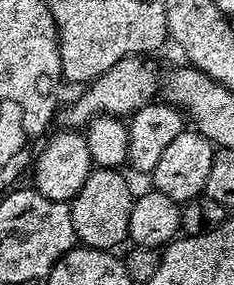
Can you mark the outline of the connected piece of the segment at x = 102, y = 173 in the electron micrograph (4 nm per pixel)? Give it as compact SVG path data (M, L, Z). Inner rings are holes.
M92 168L89 179L85 179L81 191L77 191L69 203L73 215L73 231L86 248L115 251L122 241L128 240L133 192L131 193L131 185L123 175L118 169Z

